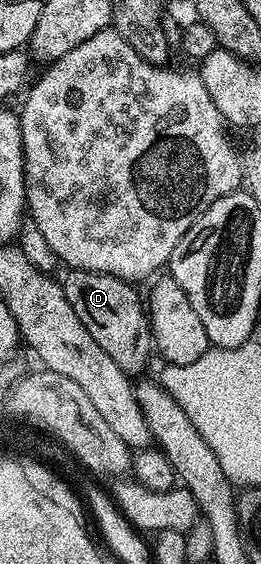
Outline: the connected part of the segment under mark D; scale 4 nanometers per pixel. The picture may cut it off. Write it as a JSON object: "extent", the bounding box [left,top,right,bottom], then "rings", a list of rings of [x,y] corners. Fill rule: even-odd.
{"extent":[61,269,153,375],"rings":[[[72,269],[66,275],[68,277],[62,278],[61,281],[65,299],[69,299],[69,307],[73,307],[73,311],[77,311],[77,319],[81,319],[81,323],[85,323],[85,331],[89,331],[89,335],[93,335],[93,339],[97,339],[97,347],[101,347],[101,351],[105,351],[105,355],[109,355],[113,359],[113,363],[117,363],[117,367],[121,367],[127,374],[136,375],[135,373],[141,372],[146,367],[151,353],[153,357],[153,338],[149,313],[141,297],[139,301],[138,295],[135,294],[136,286],[122,281],[119,277],[97,271]]]}

